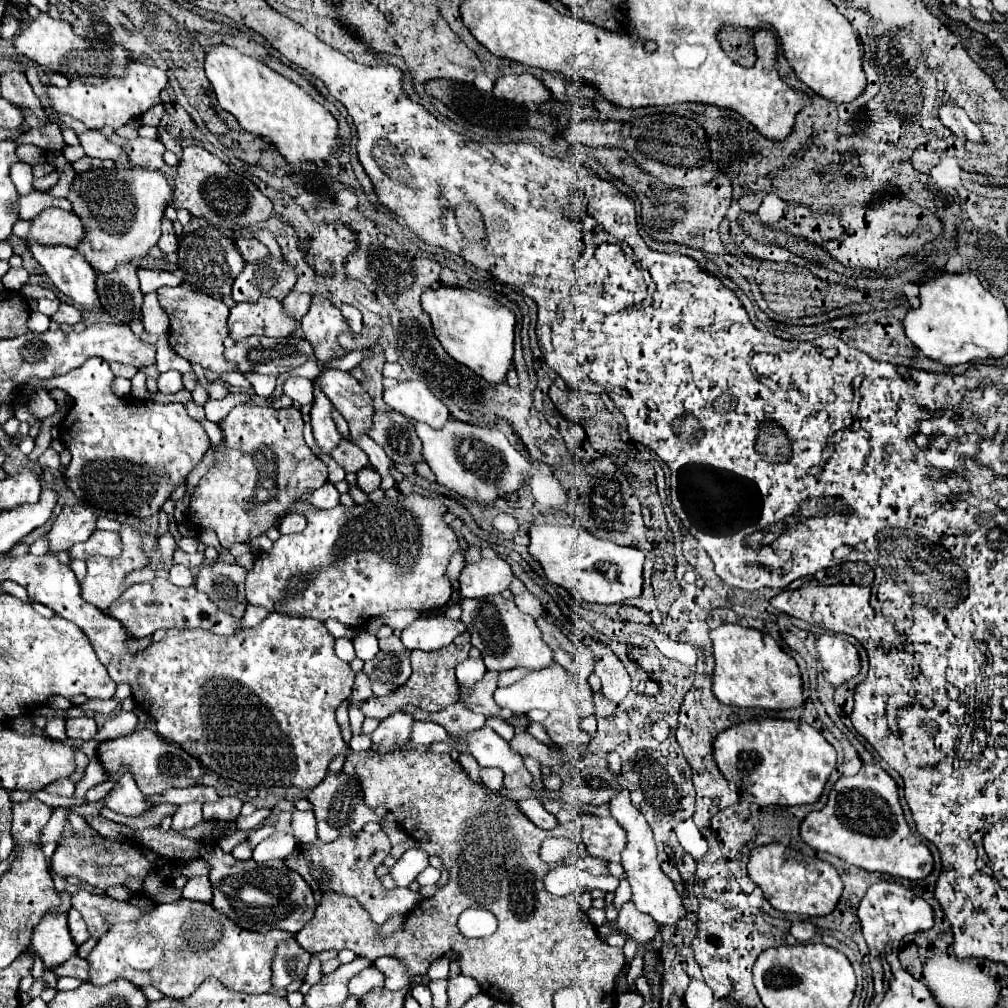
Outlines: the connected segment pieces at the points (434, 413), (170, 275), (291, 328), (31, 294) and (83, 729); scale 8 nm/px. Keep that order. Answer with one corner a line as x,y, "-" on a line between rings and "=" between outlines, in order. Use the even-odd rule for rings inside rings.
403,380
383,392
383,400
393,410
409,420
425,422
431,428
441,428
449,420
447,406
433,396
429,386
421,380
=
139,268
137,272
139,282
141,282
141,292
151,294
157,292
161,286
179,286
183,282
181,272
159,272
159,270
145,270
=
261,298
259,302
239,302
231,308
227,328
233,340
247,336
285,338
297,330
299,322
289,316
277,298
=
25,286
23,290
21,290
21,294
25,296
25,298
55,298
57,294
55,294
55,290
51,290
51,288
44,288
43,286
=
81,716
81,718
67,718
67,736
69,738
81,738
81,740
91,740
97,734
97,724
91,716

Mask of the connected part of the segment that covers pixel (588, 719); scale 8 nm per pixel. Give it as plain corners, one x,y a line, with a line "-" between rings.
595,714
579,716
579,718
577,718
577,728
581,728
583,732
587,732
589,736
593,736
593,734
595,734

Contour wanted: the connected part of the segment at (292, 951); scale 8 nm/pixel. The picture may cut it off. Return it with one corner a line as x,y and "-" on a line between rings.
295,938
281,942
273,960
273,984
277,988
285,988
295,978
303,978
309,966
309,958
311,954
303,950

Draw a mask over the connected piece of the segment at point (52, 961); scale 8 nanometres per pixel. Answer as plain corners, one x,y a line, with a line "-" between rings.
49,912
41,918
35,926
31,946
35,954
41,956
43,964
51,970
57,964
63,964
69,956
77,954
77,946
69,936
67,914
63,912

